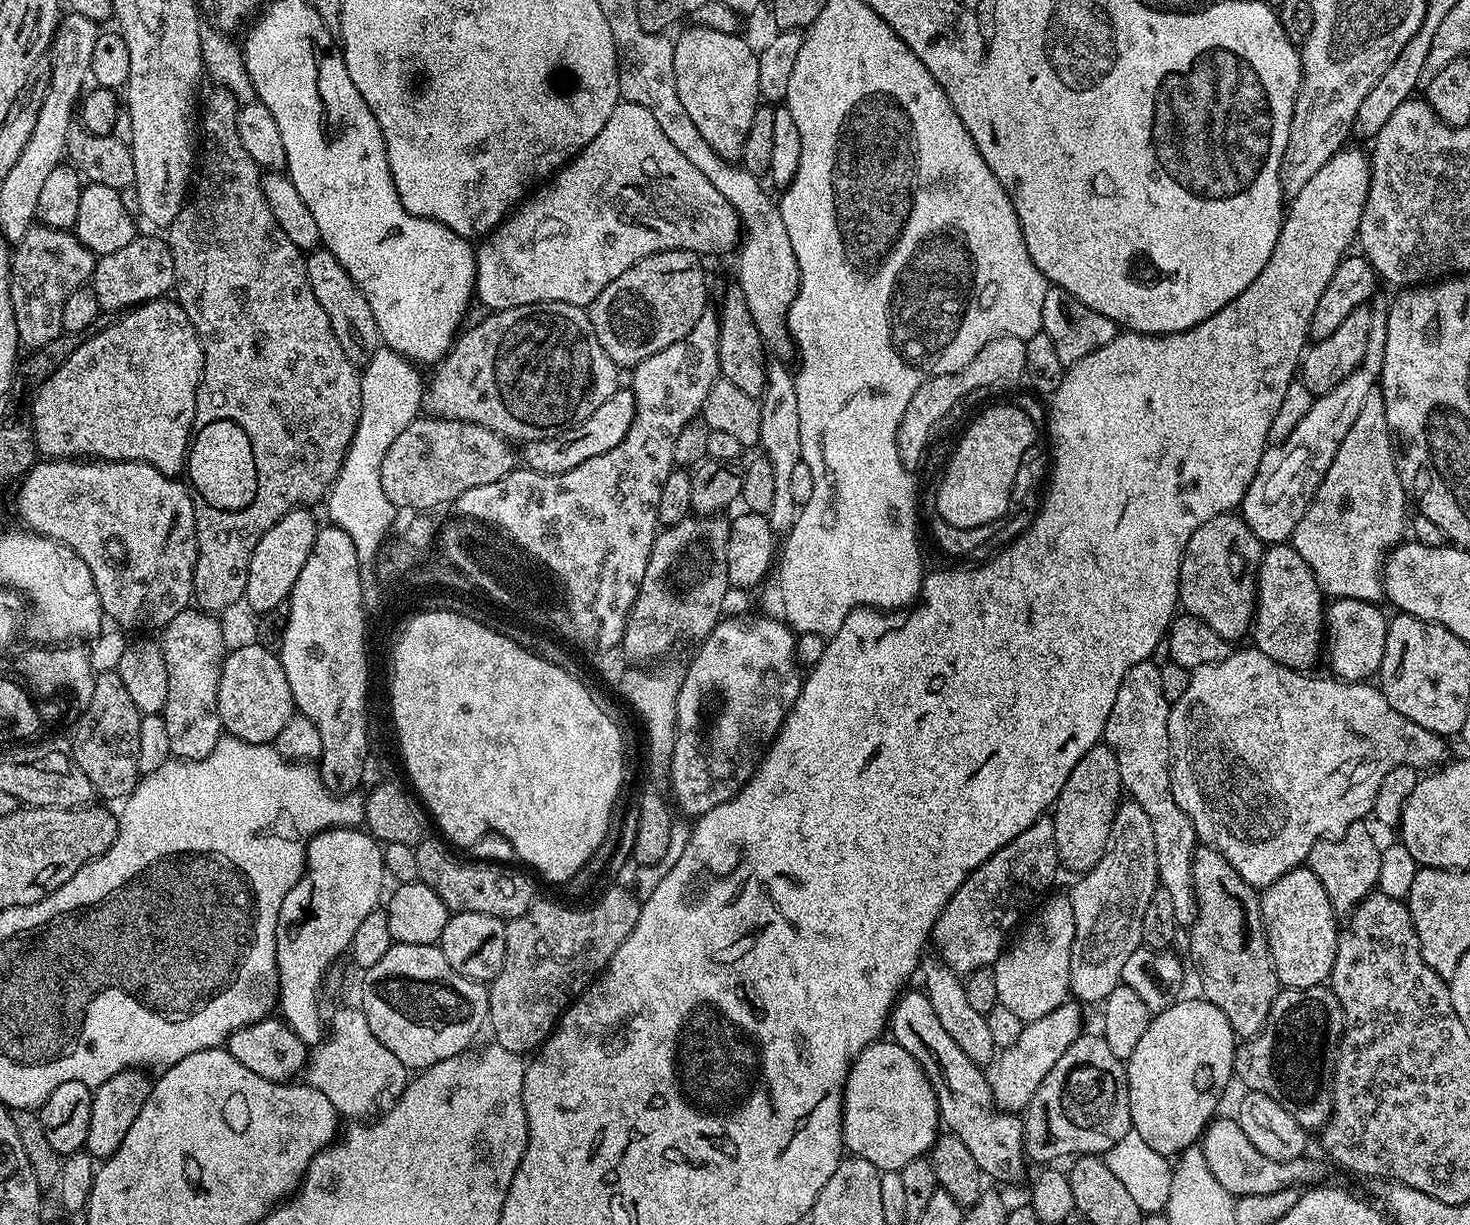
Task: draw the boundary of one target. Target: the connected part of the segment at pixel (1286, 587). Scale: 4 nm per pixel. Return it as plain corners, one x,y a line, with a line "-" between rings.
1291,543
1269,545
1256,577
1253,645
1268,658
1296,671
1309,671
1321,659
1324,642
1324,595
1310,566

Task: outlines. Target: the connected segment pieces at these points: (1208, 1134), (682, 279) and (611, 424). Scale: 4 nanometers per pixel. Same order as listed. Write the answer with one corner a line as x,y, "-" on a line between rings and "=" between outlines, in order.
1213,1119
1208,1129
1204,1132
1204,1141
1199,1141
1198,1146
1202,1154
1206,1154
1206,1166
1210,1166
1210,1174
1218,1178
1222,1190
1226,1190
1233,1198
1253,1196
1254,1194
1274,1194
1274,1190
1283,1188
1296,1188
1304,1184
1313,1183
1316,1176
1316,1164
1309,1158
1299,1160
1274,1160
1266,1158
1256,1146
1246,1138
1239,1120
=
666,250
658,254
650,254
626,274
618,274
593,304
587,305
586,311
594,326
594,334
598,334
598,342
602,342
602,350
617,366
635,366
646,358
658,354
658,350
666,350
666,346
674,346
690,330
694,330
694,322
709,311
708,276
704,273
701,253
690,250
=
621,386
617,388
586,422
558,434
554,438
545,440
530,440
523,445
523,463
532,472
538,474
562,474
566,470
574,470
574,466
582,466
586,458
594,458
598,454
606,454
606,450
614,450
622,438
626,438
626,430
630,430
630,422
634,422
634,394
631,387

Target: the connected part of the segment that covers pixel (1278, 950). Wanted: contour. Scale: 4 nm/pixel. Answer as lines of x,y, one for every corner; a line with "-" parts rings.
1301,866
1282,874
1259,893
1260,913
1274,970
1285,988
1309,988
1324,984
1331,977
1338,935
1338,914
1332,908
1318,874

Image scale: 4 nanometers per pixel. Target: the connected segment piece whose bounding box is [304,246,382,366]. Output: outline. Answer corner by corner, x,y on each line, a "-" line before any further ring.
320,246
309,251
304,265
310,290
314,290
318,306
326,310
326,318
330,318
330,326
334,330
334,338
338,338
338,346
342,346
342,354
346,354
354,365
368,364
382,346
382,341
378,334
378,322
374,322
374,310
370,310
370,302
366,302
366,294
358,290
354,278
342,270
342,262
338,262
328,248

